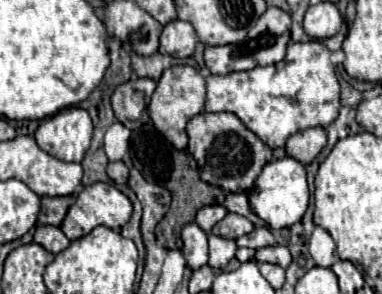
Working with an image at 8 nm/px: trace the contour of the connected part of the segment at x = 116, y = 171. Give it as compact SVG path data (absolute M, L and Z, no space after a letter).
M112 162L106 168L106 174L114 184L126 184L128 182L128 168L122 162Z

